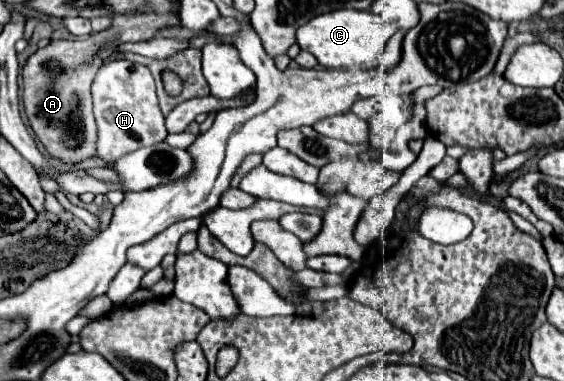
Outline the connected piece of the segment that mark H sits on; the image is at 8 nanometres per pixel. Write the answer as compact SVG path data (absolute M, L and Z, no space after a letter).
M131 60L103 62L93 82L93 106L95 106L95 120L99 126L97 152L105 164L119 160L121 156L139 150L143 146L159 144L169 134L165 128L165 116L157 102L151 72L145 66L135 64Z

